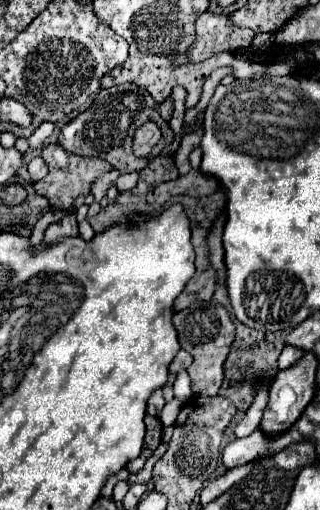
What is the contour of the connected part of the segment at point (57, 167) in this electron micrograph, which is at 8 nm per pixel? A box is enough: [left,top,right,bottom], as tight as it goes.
[34,143,114,209]

